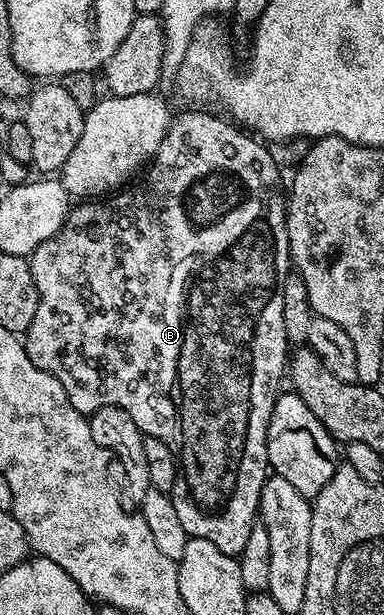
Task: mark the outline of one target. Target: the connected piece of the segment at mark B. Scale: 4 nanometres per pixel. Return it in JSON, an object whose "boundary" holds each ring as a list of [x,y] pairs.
{"boundary":[[[189,109],[186,113],[179,114],[178,117],[176,114],[169,122],[169,130],[159,147],[159,151],[148,166],[148,169],[150,168],[149,174],[134,189],[125,187],[120,191],[114,192],[112,195],[106,196],[104,199],[85,199],[80,203],[74,204],[70,208],[69,214],[65,217],[65,222],[61,230],[51,239],[39,243],[39,247],[35,247],[35,251],[29,254],[28,259],[29,266],[31,267],[31,275],[34,276],[35,285],[39,291],[39,311],[35,311],[35,319],[31,321],[31,327],[23,335],[23,340],[31,363],[35,363],[35,367],[39,367],[43,371],[55,375],[55,379],[59,379],[59,383],[63,383],[63,391],[67,391],[67,399],[71,399],[71,407],[75,407],[75,411],[92,415],[96,409],[101,409],[104,405],[117,405],[119,408],[125,409],[127,415],[131,415],[131,419],[135,419],[135,423],[140,427],[146,437],[157,437],[163,443],[167,443],[167,447],[171,447],[171,451],[177,456],[177,482],[171,496],[175,503],[175,511],[179,514],[179,523],[183,523],[183,531],[187,531],[190,537],[207,539],[209,542],[215,543],[215,547],[219,547],[219,551],[223,551],[223,555],[231,555],[238,558],[243,551],[243,547],[247,547],[247,539],[251,536],[253,526],[258,524],[261,507],[263,477],[262,474],[257,474],[256,467],[249,465],[248,459],[245,458],[248,453],[260,454],[263,449],[260,440],[249,441],[249,416],[253,413],[253,396],[257,393],[257,385],[261,389],[274,388],[273,390],[276,390],[278,388],[278,386],[276,387],[277,373],[284,374],[286,372],[287,358],[291,353],[289,340],[283,331],[283,287],[281,286],[283,275],[290,272],[291,258],[289,255],[289,240],[287,239],[287,231],[285,230],[285,206],[287,204],[287,197],[283,192],[283,185],[281,189],[281,173],[277,170],[277,161],[265,150],[268,148],[256,136],[250,135],[246,130],[234,124],[232,120],[226,119],[224,116],[221,117],[216,117],[213,113],[204,113],[201,109]]]}

